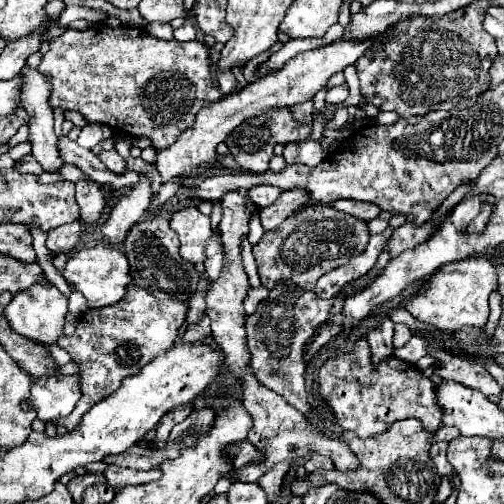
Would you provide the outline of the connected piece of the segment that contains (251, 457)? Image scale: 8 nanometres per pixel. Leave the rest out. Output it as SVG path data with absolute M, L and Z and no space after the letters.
M241 441L237 443L237 455L233 459L233 469L241 469L243 465L247 463L255 463L255 461L261 461L261 455L257 453L257 449L249 443L249 441Z

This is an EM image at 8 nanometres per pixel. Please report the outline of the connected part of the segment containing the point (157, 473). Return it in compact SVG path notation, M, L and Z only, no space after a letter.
M109 465L103 475L107 477L107 483L113 489L117 489L117 487L121 489L127 485L143 485L149 481L157 481L157 479L161 479L161 469L155 467L149 471L141 471L141 469L121 469L117 465Z

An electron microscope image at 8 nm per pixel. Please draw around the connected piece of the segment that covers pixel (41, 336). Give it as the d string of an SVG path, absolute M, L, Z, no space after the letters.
M33 283L29 289L23 289L13 295L11 303L5 307L5 317L9 325L19 333L33 341L51 345L63 335L63 321L69 313L67 297L51 283Z

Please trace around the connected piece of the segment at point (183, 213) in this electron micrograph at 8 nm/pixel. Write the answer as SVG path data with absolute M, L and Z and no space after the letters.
M195 207L181 209L171 217L171 229L179 235L179 255L191 263L205 261L205 245L211 237L209 217Z

